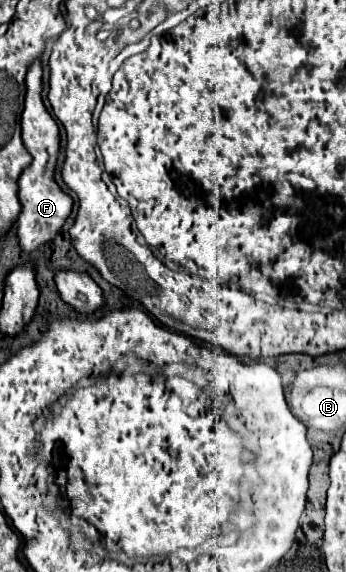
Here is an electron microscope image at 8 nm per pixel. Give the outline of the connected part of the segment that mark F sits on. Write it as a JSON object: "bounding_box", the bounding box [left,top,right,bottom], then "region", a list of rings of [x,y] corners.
{"bounding_box":[17,59,73,253],"region":[[[37,59],[25,77],[27,95],[25,95],[25,111],[21,119],[23,143],[33,155],[33,163],[19,177],[19,199],[23,205],[23,211],[17,221],[17,239],[19,239],[19,247],[25,253],[33,253],[41,245],[53,241],[73,209],[73,199],[65,191],[61,191],[61,187],[55,181],[55,165],[59,159],[61,139],[59,139],[59,127],[55,119],[47,113],[41,99],[41,77],[43,77],[43,69],[41,69],[41,61]]]}

